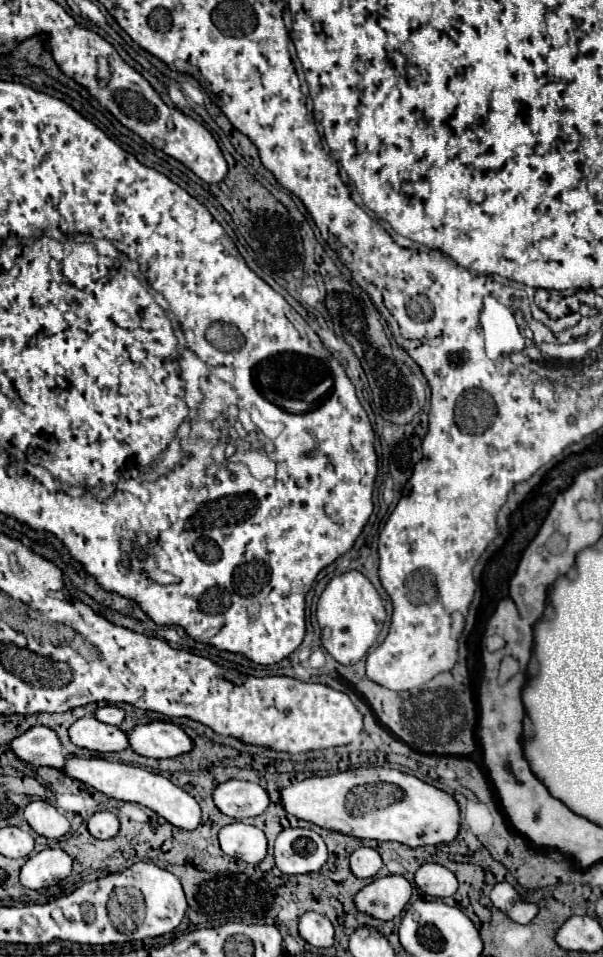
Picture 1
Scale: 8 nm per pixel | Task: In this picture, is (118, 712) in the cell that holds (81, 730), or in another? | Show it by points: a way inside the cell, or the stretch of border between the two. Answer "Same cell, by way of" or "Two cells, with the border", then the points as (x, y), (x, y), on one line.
Two cells, with the border (94, 714), (94, 717), (96, 717), (98, 721), (102, 721), (102, 723), (109, 723), (110, 725), (120, 726)

